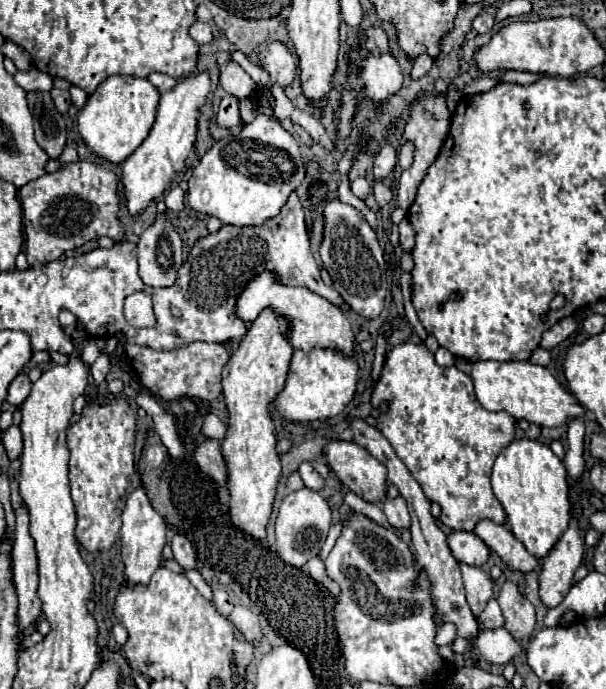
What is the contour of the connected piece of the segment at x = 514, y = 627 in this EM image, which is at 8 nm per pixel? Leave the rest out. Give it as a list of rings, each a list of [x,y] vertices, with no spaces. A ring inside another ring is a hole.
[[[504,582],[498,604],[506,620],[504,628],[514,636],[516,642],[528,642],[536,626],[534,606],[520,594],[518,586],[512,582]]]

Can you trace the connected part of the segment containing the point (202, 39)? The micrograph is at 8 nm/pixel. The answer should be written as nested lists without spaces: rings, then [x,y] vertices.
[[[194,22],[190,28],[190,36],[198,42],[198,44],[210,44],[212,42],[212,28],[204,22]]]

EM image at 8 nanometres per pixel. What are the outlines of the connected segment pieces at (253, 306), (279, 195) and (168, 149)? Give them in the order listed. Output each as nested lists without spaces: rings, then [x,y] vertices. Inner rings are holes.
[[[272,272],[260,274],[244,288],[244,292],[238,296],[236,314],[244,322],[252,322],[264,308],[274,308],[278,314],[290,320],[288,340],[294,350],[310,352],[312,348],[330,348],[330,350],[340,350],[344,354],[354,354],[356,350],[356,338],[352,332],[352,326],[340,308],[336,308],[322,296],[308,292],[306,288],[292,288],[292,286],[278,284]]]
[[[260,114],[240,132],[214,142],[212,148],[200,158],[200,164],[194,168],[188,180],[188,204],[196,212],[218,218],[222,224],[256,226],[276,216],[276,212],[280,212],[280,208],[286,204],[290,192],[296,190],[302,180],[304,180],[304,160],[300,156],[296,140],[278,124],[276,118]]]
[[[208,72],[188,76],[180,80],[174,90],[160,96],[160,106],[156,114],[156,122],[148,134],[148,138],[136,148],[136,152],[122,164],[122,186],[124,186],[124,200],[130,216],[140,216],[152,200],[162,198],[176,176],[182,172],[186,158],[194,146],[200,106],[206,100],[210,90],[210,76]]]

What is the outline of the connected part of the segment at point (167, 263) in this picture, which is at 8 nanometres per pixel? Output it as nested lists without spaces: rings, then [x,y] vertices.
[[[158,200],[158,216],[152,226],[144,230],[144,234],[138,240],[138,264],[140,264],[140,278],[144,284],[160,288],[160,286],[172,286],[176,282],[176,272],[182,264],[182,238],[176,232],[168,208],[162,200]]]

